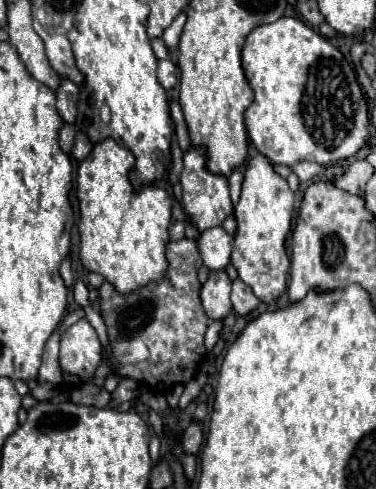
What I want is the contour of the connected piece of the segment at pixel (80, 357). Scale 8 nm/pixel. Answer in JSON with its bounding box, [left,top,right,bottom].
[59,318,103,382]

